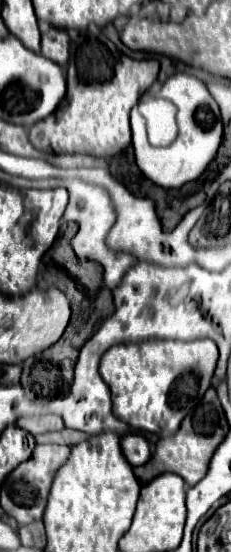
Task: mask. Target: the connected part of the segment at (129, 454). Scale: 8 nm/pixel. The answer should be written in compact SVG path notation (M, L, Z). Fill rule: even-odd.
M125 434L121 436L121 450L123 456L131 466L141 466L143 462L149 460L149 444L141 434Z

